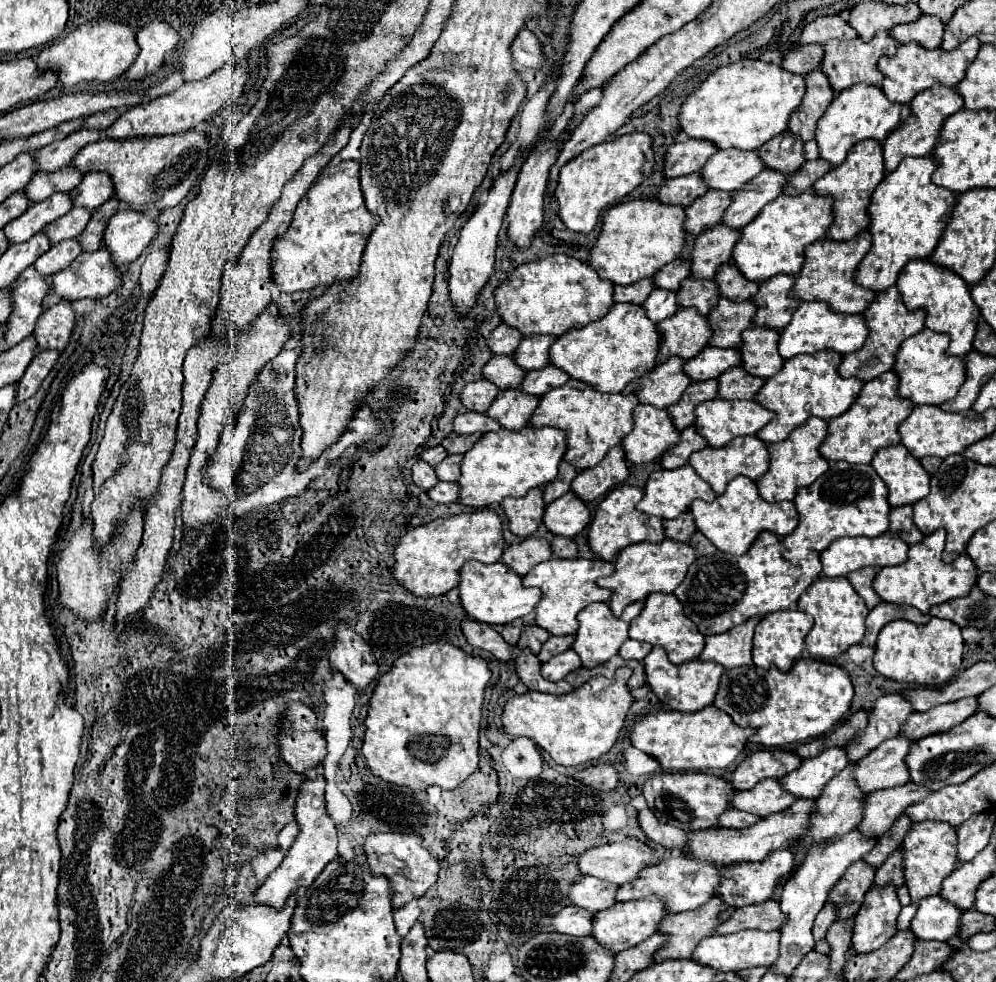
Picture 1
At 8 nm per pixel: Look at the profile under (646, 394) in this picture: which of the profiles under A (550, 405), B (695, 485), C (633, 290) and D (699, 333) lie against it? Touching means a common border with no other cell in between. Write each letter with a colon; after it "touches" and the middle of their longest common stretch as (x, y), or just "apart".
A: touches (634, 394)
B: apart
C: apart
D: touches (678, 356)

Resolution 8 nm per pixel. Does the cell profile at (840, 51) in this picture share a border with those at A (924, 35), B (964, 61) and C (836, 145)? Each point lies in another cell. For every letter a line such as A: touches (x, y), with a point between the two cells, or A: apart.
A: touches (893, 37)
B: touches (881, 58)
C: touches (859, 83)

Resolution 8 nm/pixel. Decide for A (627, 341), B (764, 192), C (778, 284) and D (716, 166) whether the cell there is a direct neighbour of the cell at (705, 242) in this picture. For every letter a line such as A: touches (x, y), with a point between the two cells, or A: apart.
A: apart
B: touches (731, 226)
C: apart
D: apart

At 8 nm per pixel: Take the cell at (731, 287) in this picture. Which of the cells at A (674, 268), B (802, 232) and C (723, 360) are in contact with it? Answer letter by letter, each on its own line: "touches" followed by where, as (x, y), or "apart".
A: apart
B: touches (743, 274)
C: apart

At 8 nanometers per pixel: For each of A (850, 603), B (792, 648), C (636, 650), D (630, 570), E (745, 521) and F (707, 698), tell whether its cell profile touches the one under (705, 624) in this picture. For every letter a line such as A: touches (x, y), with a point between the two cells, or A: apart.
A: touches (806, 590)
B: touches (777, 611)
C: apart
D: touches (685, 576)
E: touches (751, 544)
F: apart

